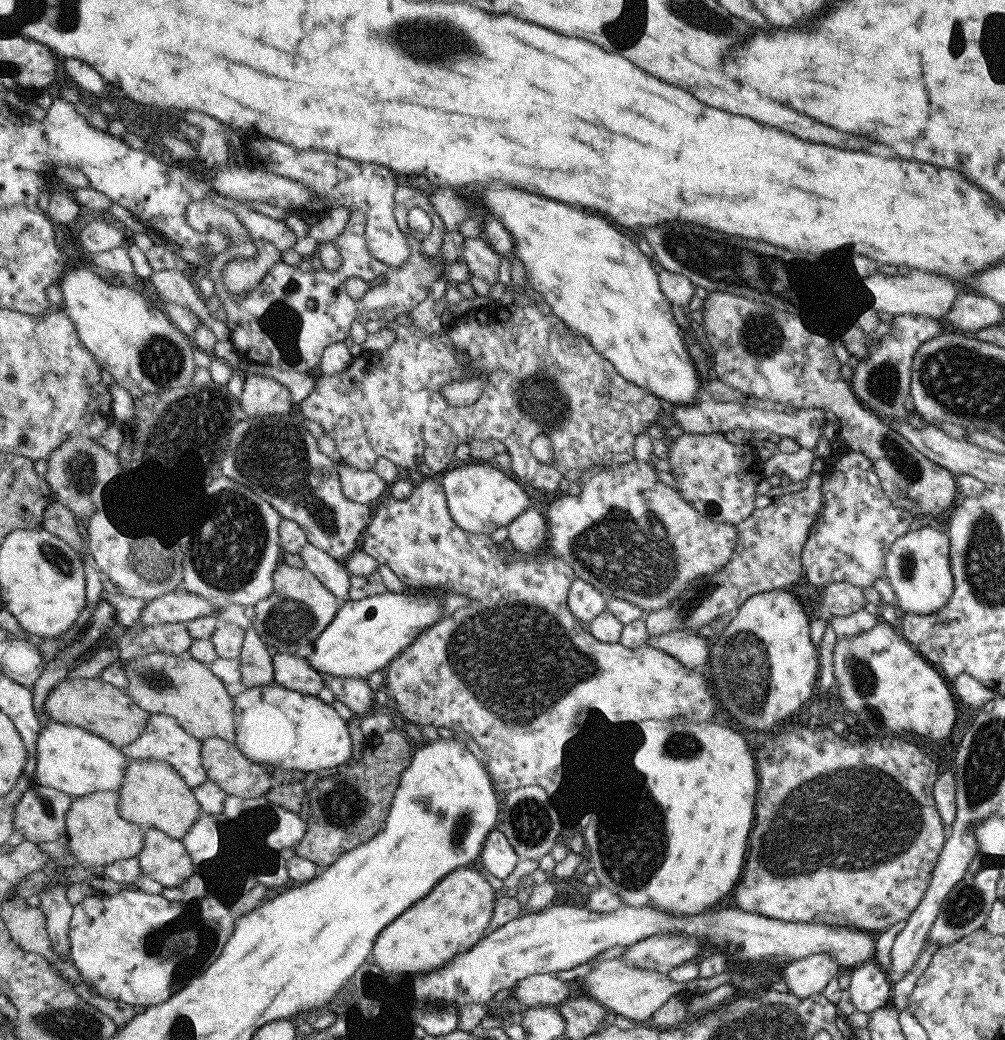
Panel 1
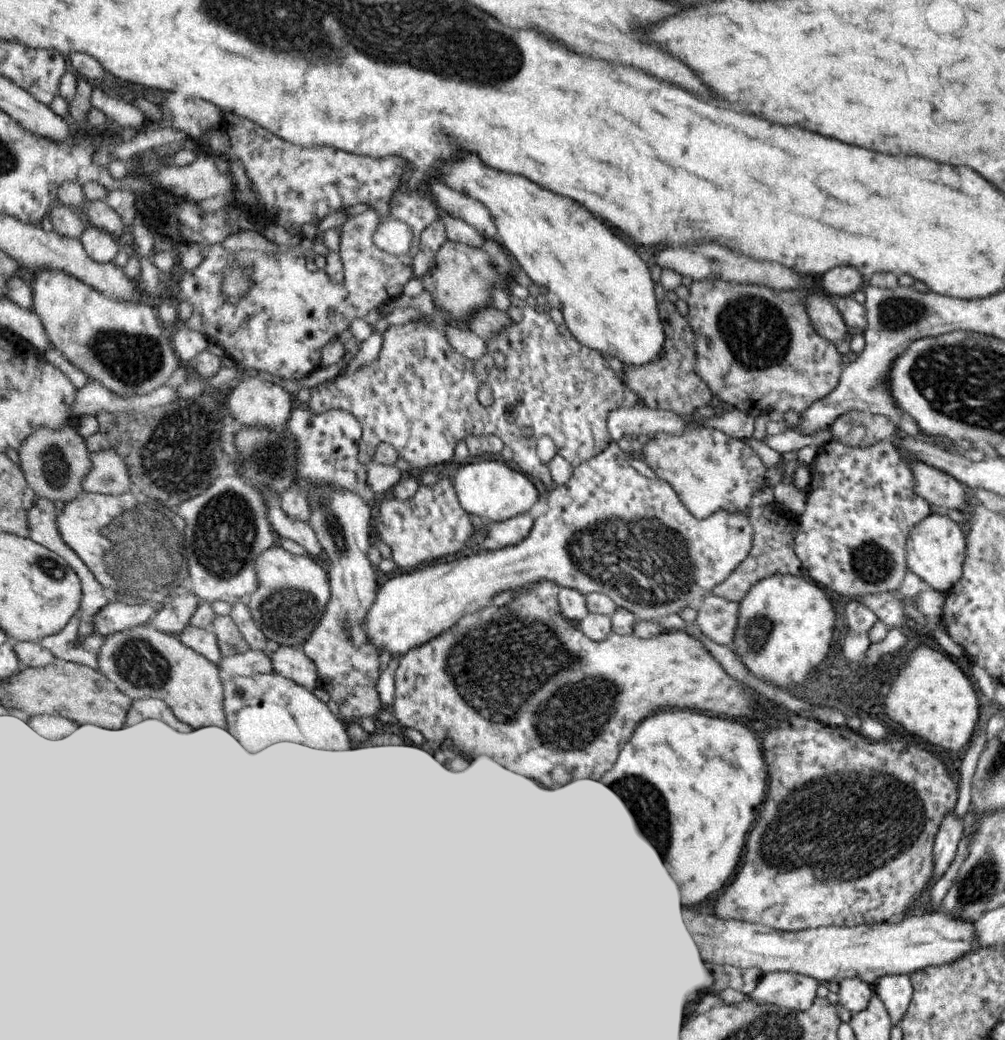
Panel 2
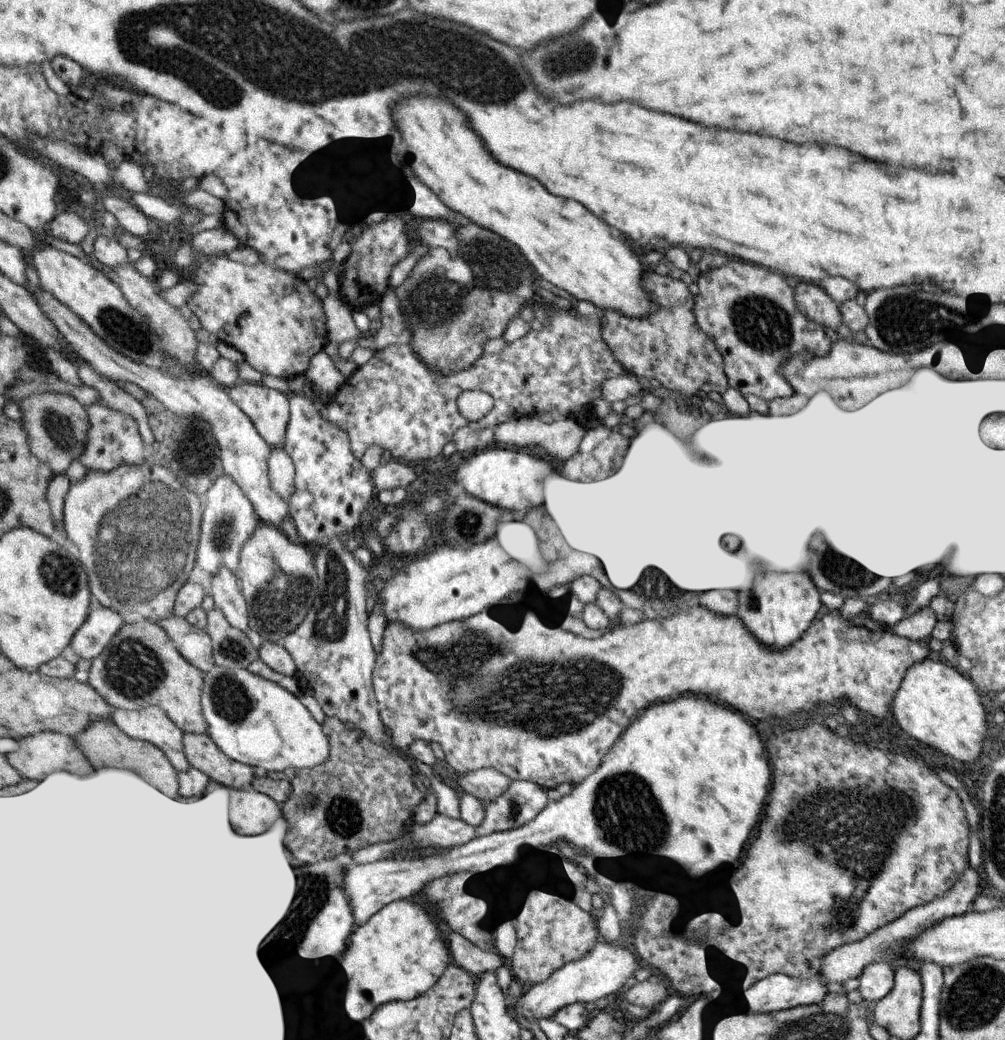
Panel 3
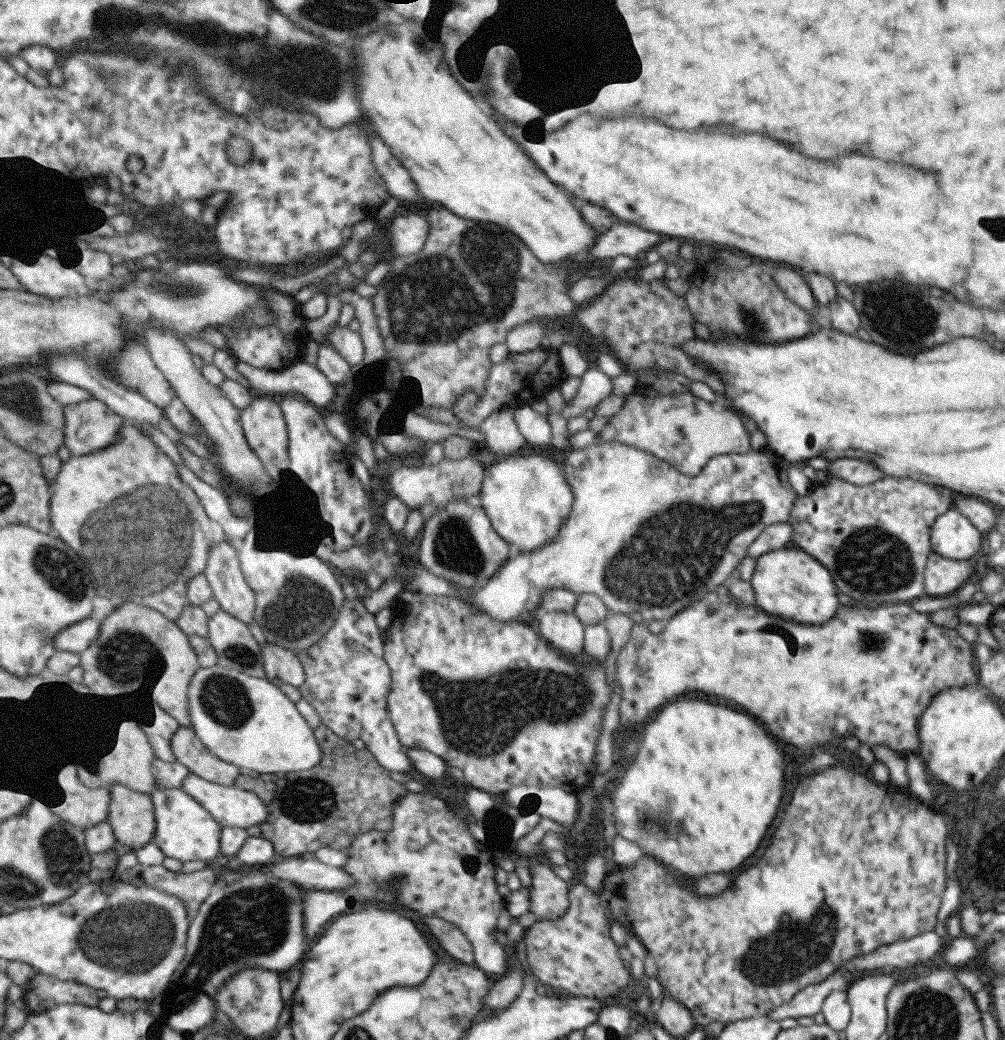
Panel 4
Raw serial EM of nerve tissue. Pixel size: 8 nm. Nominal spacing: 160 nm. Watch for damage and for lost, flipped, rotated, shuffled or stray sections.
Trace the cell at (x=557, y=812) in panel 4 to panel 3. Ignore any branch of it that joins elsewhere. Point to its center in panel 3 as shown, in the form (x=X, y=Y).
(x=485, y=785)

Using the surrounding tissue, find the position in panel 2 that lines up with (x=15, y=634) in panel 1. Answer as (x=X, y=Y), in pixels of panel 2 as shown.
(x=10, y=629)

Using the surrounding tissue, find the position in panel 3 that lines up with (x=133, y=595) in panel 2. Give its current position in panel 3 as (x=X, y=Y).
(x=136, y=600)

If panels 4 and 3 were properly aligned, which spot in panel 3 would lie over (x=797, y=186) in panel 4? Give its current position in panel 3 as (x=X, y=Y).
(x=807, y=196)

